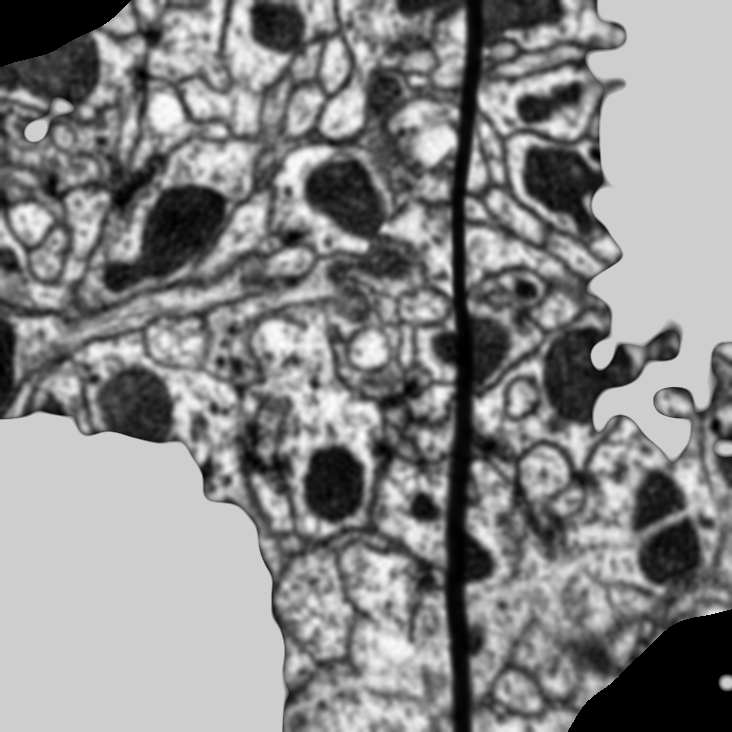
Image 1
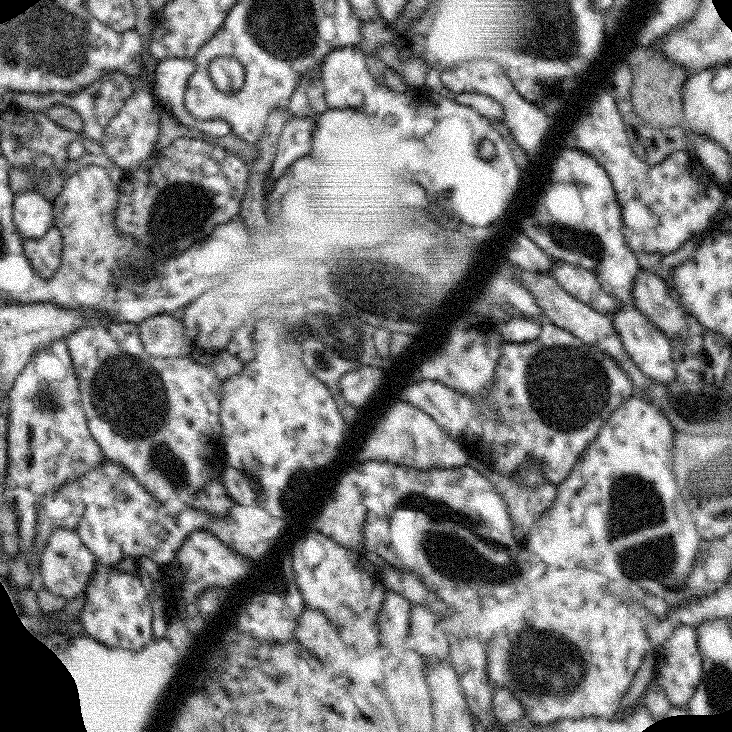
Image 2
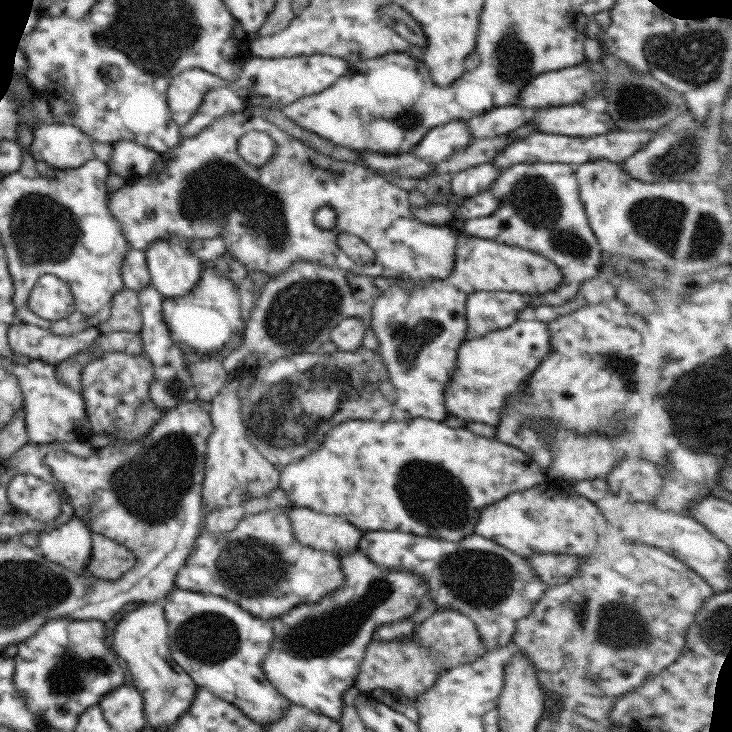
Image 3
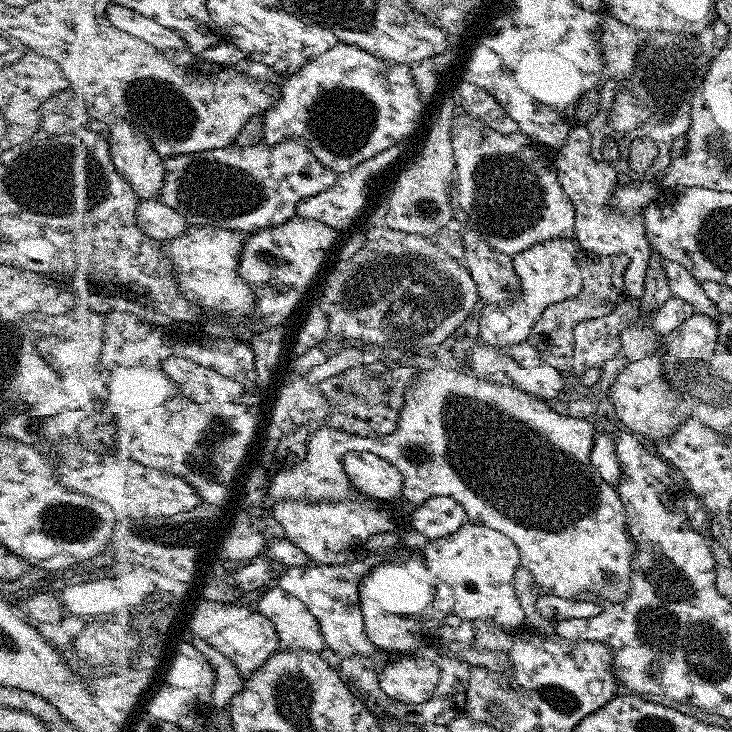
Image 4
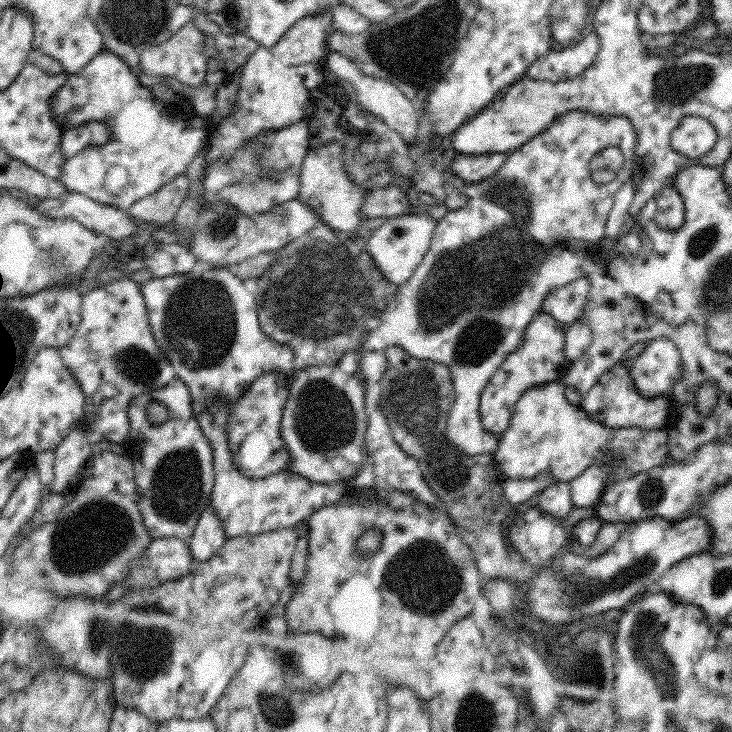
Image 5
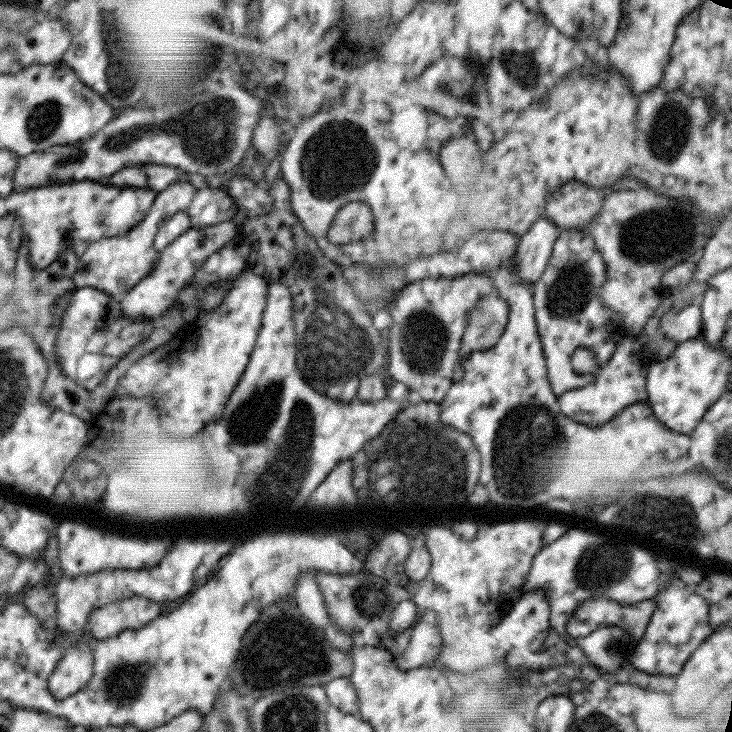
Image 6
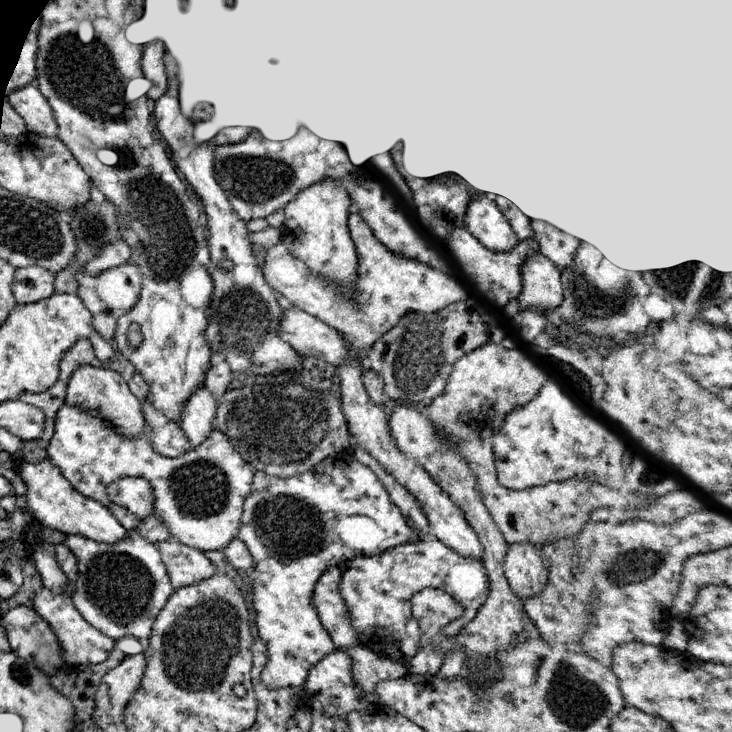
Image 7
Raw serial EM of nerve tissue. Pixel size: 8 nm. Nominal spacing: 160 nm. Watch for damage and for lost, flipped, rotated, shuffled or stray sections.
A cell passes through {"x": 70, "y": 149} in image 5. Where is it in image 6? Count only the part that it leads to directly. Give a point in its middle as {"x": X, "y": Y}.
{"x": 634, "y": 620}

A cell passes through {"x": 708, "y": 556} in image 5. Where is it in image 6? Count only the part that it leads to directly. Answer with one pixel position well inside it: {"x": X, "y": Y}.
{"x": 44, "y": 107}

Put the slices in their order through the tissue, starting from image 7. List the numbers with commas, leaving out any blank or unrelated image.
7, 6, 5, 4, 3, 2, 1

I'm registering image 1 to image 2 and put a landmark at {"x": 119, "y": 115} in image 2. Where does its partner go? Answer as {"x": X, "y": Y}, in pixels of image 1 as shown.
{"x": 121, "y": 132}

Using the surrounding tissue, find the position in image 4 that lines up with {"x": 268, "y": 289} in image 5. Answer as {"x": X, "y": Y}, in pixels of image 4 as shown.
{"x": 397, "y": 231}

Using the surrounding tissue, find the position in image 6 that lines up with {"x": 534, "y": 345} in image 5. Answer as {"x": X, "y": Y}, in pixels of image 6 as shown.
{"x": 196, "y": 400}

